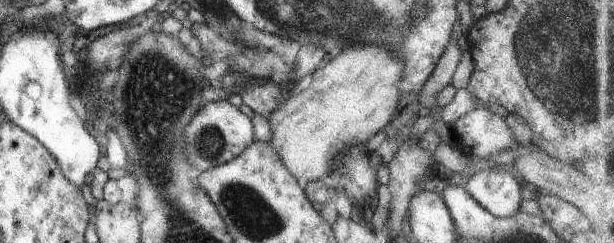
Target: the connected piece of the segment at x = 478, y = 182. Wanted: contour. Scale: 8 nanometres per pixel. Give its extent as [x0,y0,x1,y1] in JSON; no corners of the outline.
[465,169,523,218]

